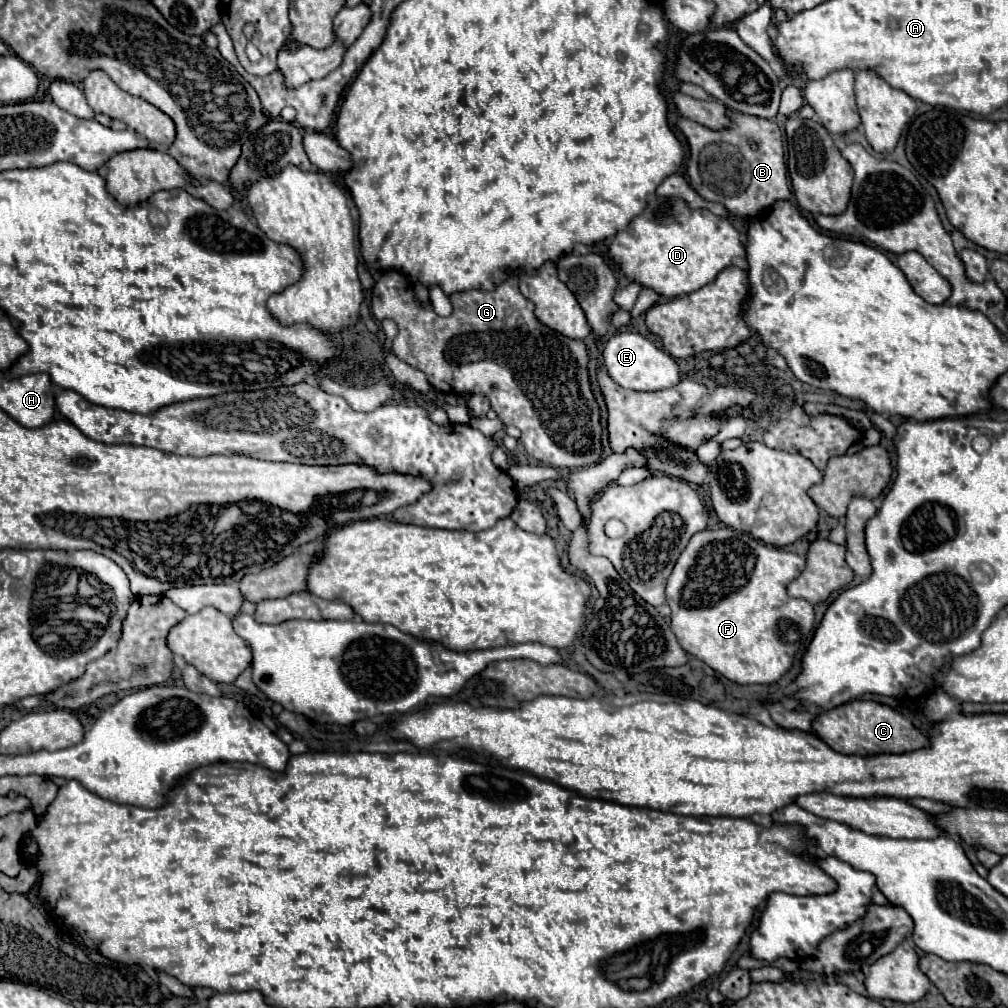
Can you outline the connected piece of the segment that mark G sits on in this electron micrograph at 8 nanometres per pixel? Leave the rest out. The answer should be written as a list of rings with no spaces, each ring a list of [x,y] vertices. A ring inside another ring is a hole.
[[[388,270],[380,276],[380,280],[374,284],[374,290],[372,290],[372,314],[376,320],[384,320],[384,318],[390,318],[398,324],[398,336],[394,338],[392,342],[392,348],[394,348],[394,354],[408,362],[410,366],[422,370],[426,376],[428,376],[428,382],[436,388],[436,390],[442,390],[442,392],[470,392],[470,394],[484,394],[490,404],[492,404],[492,410],[498,414],[498,418],[508,426],[516,426],[522,430],[522,436],[520,436],[520,442],[526,450],[526,454],[542,464],[548,464],[548,466],[554,466],[554,468],[584,468],[584,466],[592,466],[596,462],[600,462],[602,458],[602,426],[600,426],[600,406],[592,394],[592,388],[590,388],[590,374],[588,374],[588,362],[590,362],[590,356],[588,356],[588,348],[582,340],[574,340],[574,338],[568,338],[548,326],[544,326],[536,316],[534,316],[534,304],[524,298],[518,290],[518,278],[512,274],[512,270],[506,270],[506,280],[502,284],[498,284],[494,290],[490,292],[482,292],[482,290],[470,290],[470,292],[454,292],[450,294],[450,302],[452,302],[452,314],[442,318],[438,316],[430,304],[422,304],[416,294],[414,294],[414,288],[412,288],[412,282],[398,270]]]

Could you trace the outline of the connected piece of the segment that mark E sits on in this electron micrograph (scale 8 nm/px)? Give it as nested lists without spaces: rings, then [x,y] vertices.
[[[634,332],[614,334],[606,342],[602,356],[604,356],[604,364],[606,364],[610,378],[618,382],[622,388],[630,388],[638,392],[654,392],[654,390],[672,388],[682,380],[676,360],[668,352],[656,348],[648,338],[634,334]]]

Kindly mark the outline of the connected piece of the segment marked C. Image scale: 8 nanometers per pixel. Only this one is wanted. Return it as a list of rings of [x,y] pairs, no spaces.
[[[854,700],[850,704],[838,706],[834,710],[822,712],[814,720],[814,732],[818,738],[822,738],[832,750],[848,756],[876,756],[876,754],[904,754],[914,752],[920,748],[930,746],[930,740],[926,734],[922,734],[910,718],[906,718],[902,712],[872,702],[872,700]]]

